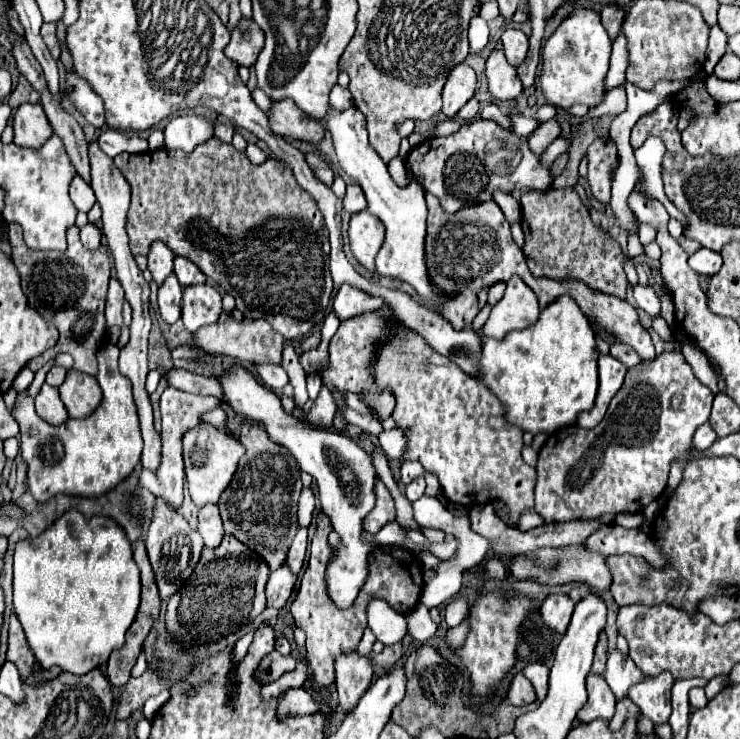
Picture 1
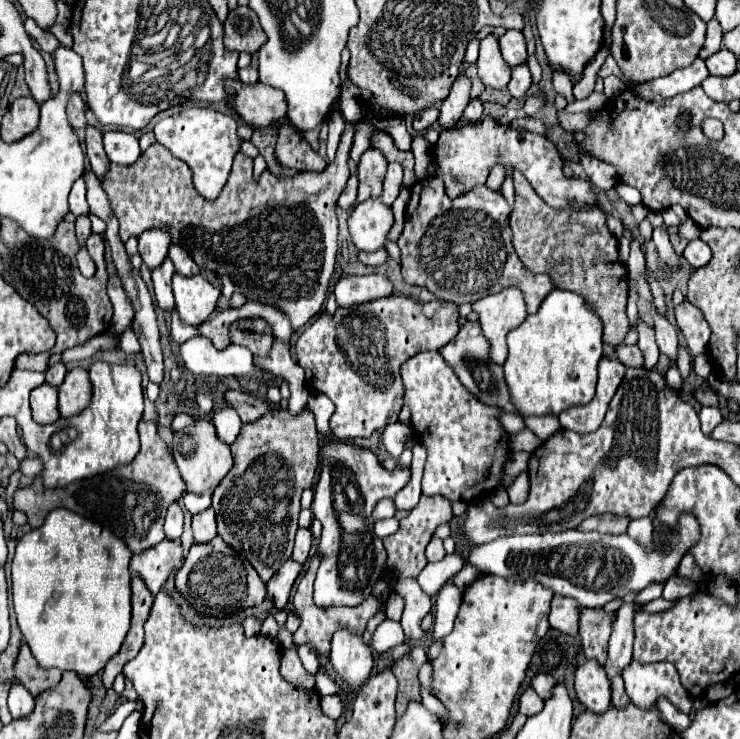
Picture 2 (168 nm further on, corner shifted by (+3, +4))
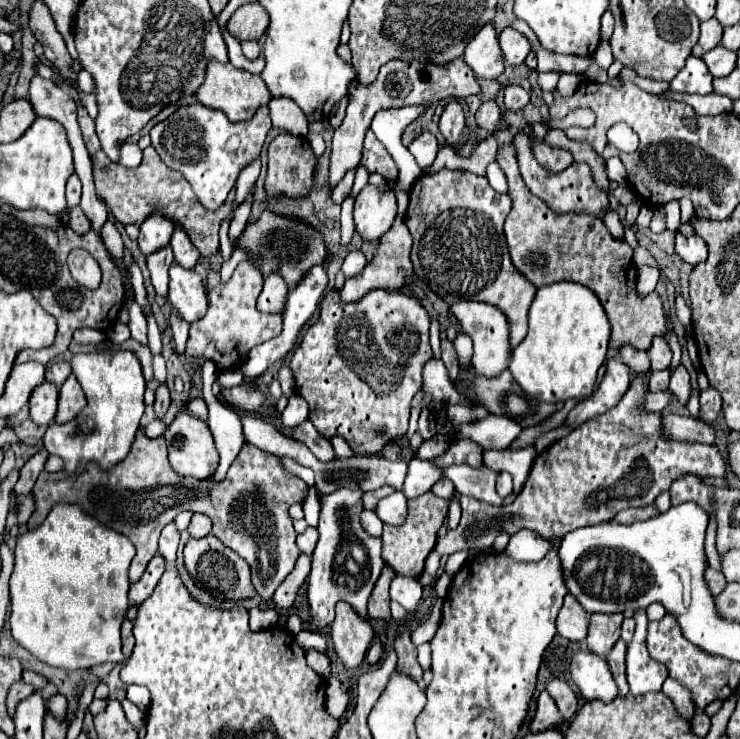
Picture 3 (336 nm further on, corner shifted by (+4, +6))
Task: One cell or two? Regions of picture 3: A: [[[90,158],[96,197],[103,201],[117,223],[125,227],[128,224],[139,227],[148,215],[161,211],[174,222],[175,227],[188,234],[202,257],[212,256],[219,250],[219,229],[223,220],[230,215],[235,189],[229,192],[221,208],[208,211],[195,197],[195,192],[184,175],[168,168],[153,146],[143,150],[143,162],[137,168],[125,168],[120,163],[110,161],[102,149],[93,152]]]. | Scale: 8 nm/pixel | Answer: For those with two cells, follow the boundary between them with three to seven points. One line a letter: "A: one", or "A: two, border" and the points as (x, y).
A: one

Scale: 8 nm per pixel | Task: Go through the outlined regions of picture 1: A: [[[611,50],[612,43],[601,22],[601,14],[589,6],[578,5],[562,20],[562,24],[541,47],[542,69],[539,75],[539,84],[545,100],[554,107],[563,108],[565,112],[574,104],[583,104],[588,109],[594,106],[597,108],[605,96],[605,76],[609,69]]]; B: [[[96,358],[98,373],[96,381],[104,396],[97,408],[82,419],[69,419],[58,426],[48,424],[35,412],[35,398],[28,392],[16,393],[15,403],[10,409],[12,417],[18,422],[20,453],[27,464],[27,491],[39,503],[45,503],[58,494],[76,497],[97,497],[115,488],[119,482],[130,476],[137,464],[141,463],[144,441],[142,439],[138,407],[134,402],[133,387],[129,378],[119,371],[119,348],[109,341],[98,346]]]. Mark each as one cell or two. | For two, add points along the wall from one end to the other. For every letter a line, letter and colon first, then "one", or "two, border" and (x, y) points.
A: one
B: one

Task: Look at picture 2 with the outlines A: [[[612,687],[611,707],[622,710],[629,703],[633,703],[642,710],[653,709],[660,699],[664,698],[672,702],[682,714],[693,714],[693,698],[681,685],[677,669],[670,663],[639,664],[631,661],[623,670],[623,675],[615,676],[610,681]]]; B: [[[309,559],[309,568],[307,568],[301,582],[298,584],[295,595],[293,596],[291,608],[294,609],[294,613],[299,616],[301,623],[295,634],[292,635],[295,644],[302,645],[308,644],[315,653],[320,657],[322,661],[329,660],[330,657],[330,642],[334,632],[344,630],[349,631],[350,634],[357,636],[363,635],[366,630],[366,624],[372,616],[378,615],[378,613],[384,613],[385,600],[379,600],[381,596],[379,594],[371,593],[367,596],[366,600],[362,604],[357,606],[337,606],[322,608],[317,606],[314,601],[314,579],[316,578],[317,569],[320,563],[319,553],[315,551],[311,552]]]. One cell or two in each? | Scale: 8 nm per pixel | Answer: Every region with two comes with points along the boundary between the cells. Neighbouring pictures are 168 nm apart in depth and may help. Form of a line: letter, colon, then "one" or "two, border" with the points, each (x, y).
A: two, border (622, 675), (623, 687), (630, 702)
B: one

